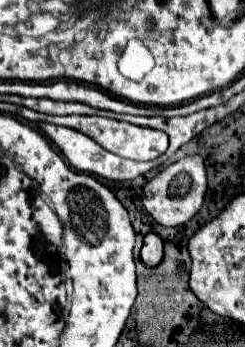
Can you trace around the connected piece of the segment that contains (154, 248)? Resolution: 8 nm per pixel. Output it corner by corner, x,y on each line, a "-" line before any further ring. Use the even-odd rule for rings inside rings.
148,232
144,238
144,246
140,250
140,258
148,266
156,266
162,260
162,238
156,232

